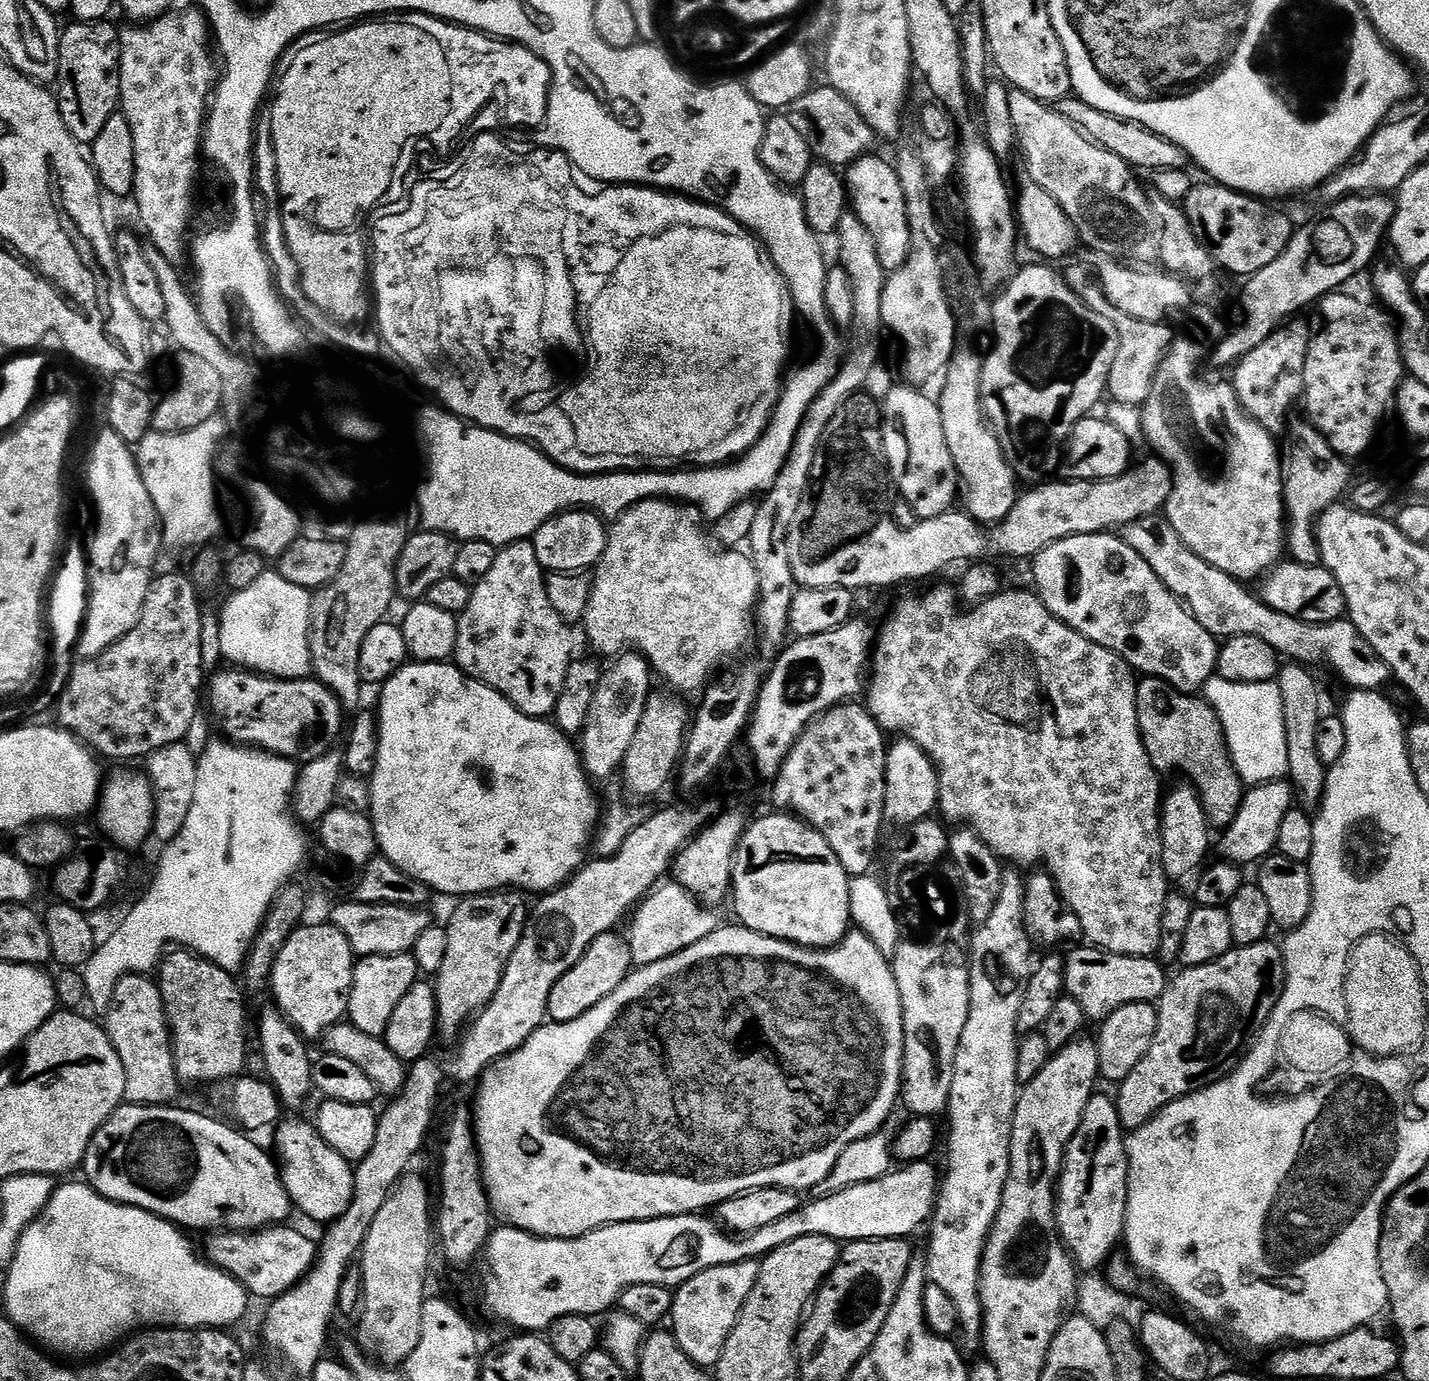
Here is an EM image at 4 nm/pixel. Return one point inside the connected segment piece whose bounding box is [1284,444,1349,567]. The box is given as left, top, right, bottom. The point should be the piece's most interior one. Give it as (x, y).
(1305, 500)

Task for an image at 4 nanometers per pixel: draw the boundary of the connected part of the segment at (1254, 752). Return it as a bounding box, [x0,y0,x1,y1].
[1202,676,1288,786]

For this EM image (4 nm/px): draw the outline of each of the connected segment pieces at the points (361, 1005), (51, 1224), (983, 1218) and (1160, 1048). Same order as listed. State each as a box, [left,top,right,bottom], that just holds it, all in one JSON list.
[[347,955,418,1037],[4,1183,250,1358],[926,870,1034,1337],[1114,943,1284,1128]]

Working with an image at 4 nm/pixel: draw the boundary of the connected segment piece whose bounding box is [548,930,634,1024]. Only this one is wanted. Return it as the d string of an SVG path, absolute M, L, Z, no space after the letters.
M613 930L594 938L584 957L573 968L566 970L566 974L562 974L558 982L554 982L554 990L550 990L548 1003L548 1020L551 1023L565 1024L574 1018L582 1018L586 1010L598 1006L602 998L614 994L614 990L622 986L628 973L633 971L634 965L628 941L618 933L619 931Z

